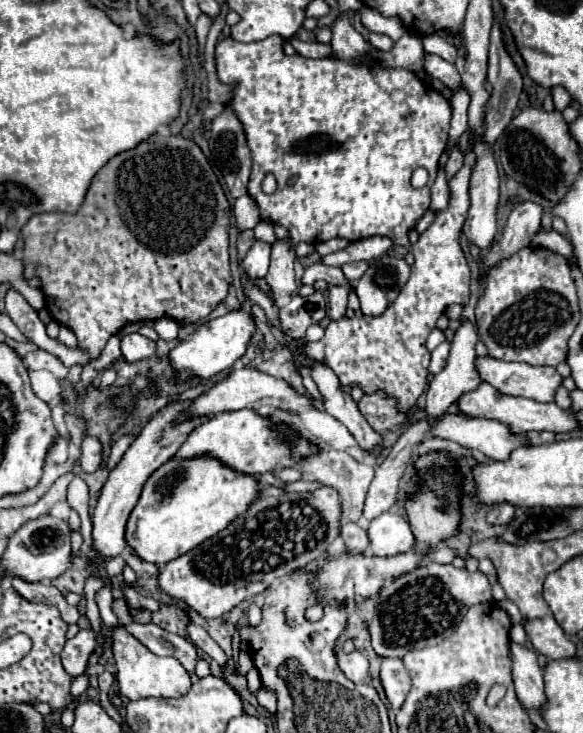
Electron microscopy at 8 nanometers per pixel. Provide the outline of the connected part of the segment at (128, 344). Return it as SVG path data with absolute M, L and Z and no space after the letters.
M132 332L132 334L126 334L122 338L122 346L120 348L122 348L124 360L136 362L136 360L142 360L142 358L152 356L154 354L154 348L156 348L156 342L144 338L138 332Z

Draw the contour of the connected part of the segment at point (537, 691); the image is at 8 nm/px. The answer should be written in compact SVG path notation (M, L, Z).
M510 642L510 660L512 660L512 678L516 686L518 700L524 708L536 708L546 702L544 696L544 682L542 682L542 668L538 666L536 652Z

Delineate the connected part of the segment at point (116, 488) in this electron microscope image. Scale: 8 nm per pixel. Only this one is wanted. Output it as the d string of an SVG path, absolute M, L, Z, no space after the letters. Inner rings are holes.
M170 400L164 408L160 408L142 428L142 432L138 434L138 438L132 442L132 446L126 450L126 454L122 456L120 464L110 472L98 504L94 508L94 548L98 552L100 558L112 558L122 554L122 550L126 548L126 538L124 538L124 530L126 530L126 520L132 512L132 508L136 506L142 486L148 480L148 476L160 468L168 458L172 458L178 452L178 446L182 446L182 442L186 440L186 434L190 434L190 430L194 430L196 426L200 426L202 422L208 422L210 418L198 418L198 422L178 422L178 426L170 426L170 418L178 418L178 414L182 414L182 410L186 410L186 406L190 406L190 402L194 400Z

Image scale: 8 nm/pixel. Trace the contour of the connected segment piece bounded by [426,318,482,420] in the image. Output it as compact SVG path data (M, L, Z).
M470 320L460 322L460 328L456 330L454 338L452 338L452 348L450 348L450 356L446 360L446 366L440 374L436 374L430 384L428 384L428 394L426 394L426 412L430 416L430 420L436 420L438 416L442 416L444 412L448 412L448 408L462 396L466 394L466 390L474 390L474 386L478 386L478 382L482 382L482 378L478 378L478 370L474 370L474 358L476 358L476 346L478 342L478 334L476 334L476 326Z

